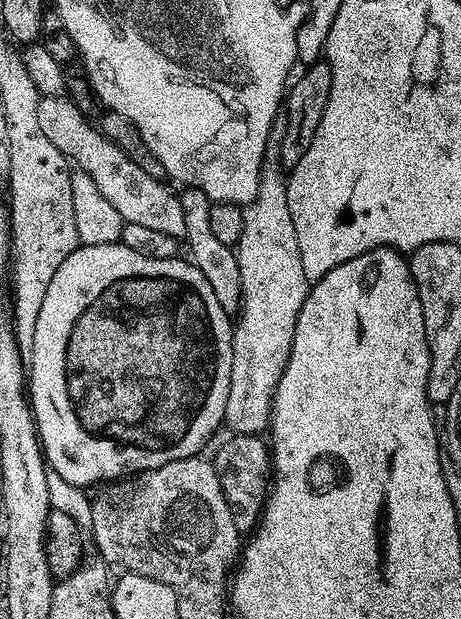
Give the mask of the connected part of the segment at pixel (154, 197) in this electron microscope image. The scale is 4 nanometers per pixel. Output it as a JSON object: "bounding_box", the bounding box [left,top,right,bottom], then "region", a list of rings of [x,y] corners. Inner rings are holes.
{"bounding_box":[38,94,186,237],"region":[[[64,94],[41,95],[38,102],[38,122],[42,125],[40,132],[46,134],[53,146],[68,157],[83,175],[98,183],[102,198],[118,210],[125,224],[146,226],[149,230],[162,230],[162,234],[183,237],[186,227],[179,195],[175,191],[172,193],[167,183],[146,174],[120,147],[104,137],[99,127],[80,113],[80,106]]]}

